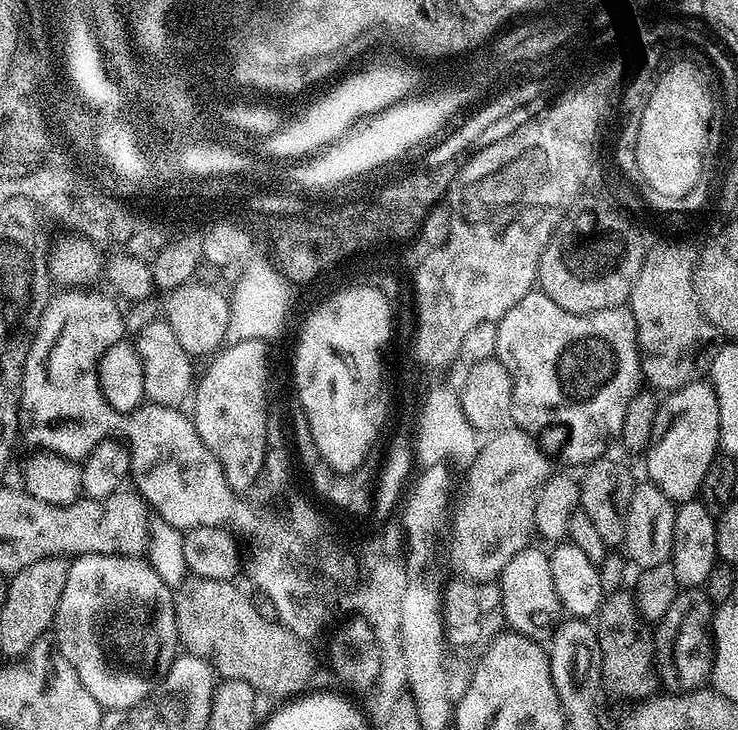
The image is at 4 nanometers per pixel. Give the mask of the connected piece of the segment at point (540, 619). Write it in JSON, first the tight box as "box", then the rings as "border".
{"box":[498,546,562,642],"border":[[[535,546],[523,548],[506,562],[498,577],[505,625],[513,632],[541,642],[551,637],[562,620],[560,599],[554,590],[554,574],[550,574],[548,557],[547,551]]]}

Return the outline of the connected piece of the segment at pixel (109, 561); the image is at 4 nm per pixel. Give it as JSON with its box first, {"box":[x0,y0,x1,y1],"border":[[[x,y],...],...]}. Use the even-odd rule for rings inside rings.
{"box":[54,554,180,710],"border":[[[90,554],[89,556],[77,556],[69,563],[66,590],[62,590],[62,602],[58,602],[58,610],[56,611],[54,639],[58,647],[60,647],[61,654],[66,658],[66,662],[70,662],[70,666],[74,666],[78,678],[82,678],[82,686],[86,686],[86,690],[90,690],[90,694],[94,694],[94,698],[99,702],[101,709],[127,710],[135,708],[137,704],[144,703],[156,691],[156,687],[170,670],[170,666],[176,661],[180,639],[178,638],[176,619],[174,618],[173,595],[173,589],[168,588],[166,582],[162,582],[162,578],[158,578],[158,574],[147,559],[140,556]]]}

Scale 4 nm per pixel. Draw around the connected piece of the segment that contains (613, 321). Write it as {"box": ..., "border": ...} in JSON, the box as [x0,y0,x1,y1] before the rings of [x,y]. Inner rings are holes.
{"box":[495,290,642,466],"border":[[[533,290],[498,321],[496,329],[498,350],[495,359],[501,360],[506,370],[510,370],[514,386],[512,424],[525,433],[535,434],[544,446],[561,440],[564,445],[560,448],[560,456],[568,464],[587,466],[593,460],[601,459],[607,453],[604,451],[608,443],[619,437],[626,408],[642,388],[642,357],[631,307],[574,314],[562,310],[562,306],[553,302],[546,293]]]}

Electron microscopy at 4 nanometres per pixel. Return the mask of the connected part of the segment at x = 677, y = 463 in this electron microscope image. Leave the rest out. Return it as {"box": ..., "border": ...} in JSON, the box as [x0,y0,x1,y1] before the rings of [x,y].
{"box":[646,378,720,502],"border":[[[701,378],[682,386],[677,392],[667,393],[656,415],[655,427],[658,435],[646,452],[647,479],[674,502],[697,499],[706,470],[710,470],[710,462],[720,448],[718,398],[711,383]]]}

